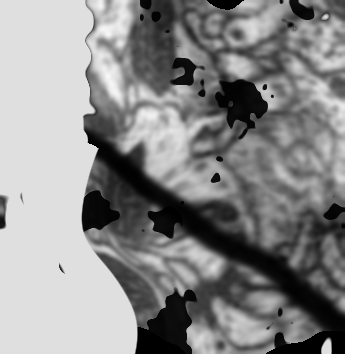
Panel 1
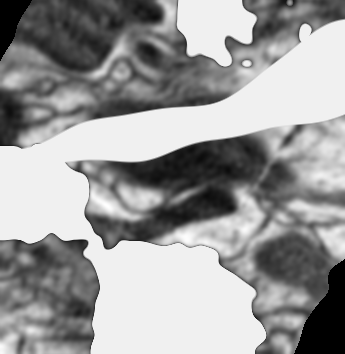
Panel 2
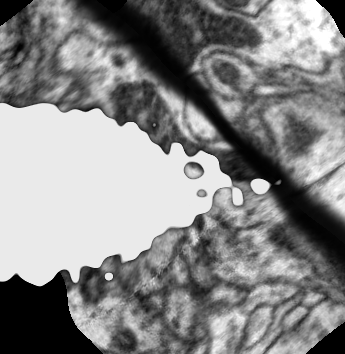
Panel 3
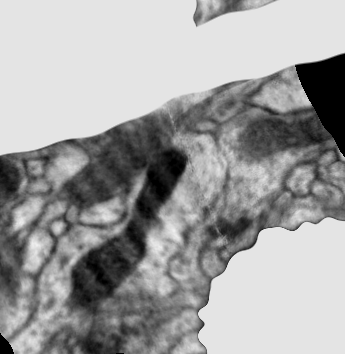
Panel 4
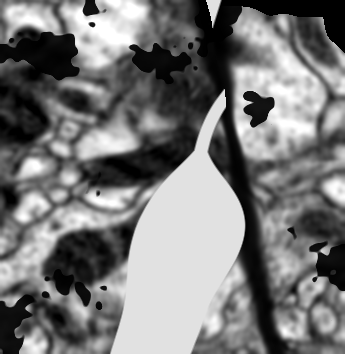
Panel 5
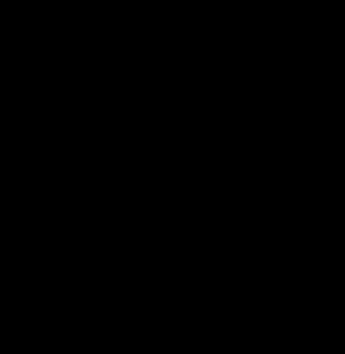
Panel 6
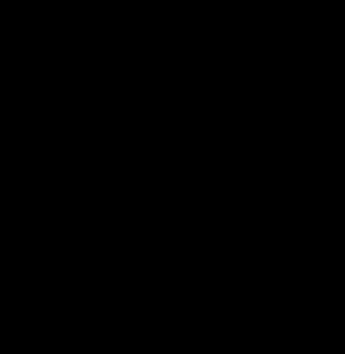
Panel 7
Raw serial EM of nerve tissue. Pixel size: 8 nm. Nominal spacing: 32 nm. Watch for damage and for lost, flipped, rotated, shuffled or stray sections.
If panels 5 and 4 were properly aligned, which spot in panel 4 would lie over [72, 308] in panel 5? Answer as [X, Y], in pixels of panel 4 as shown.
[102, 326]

